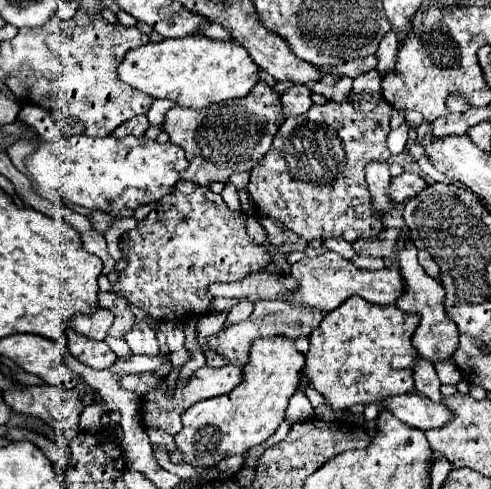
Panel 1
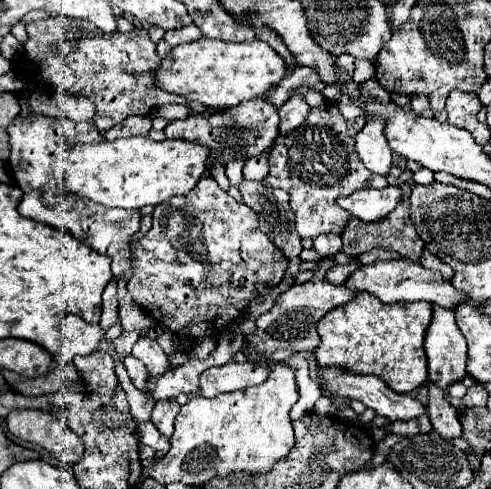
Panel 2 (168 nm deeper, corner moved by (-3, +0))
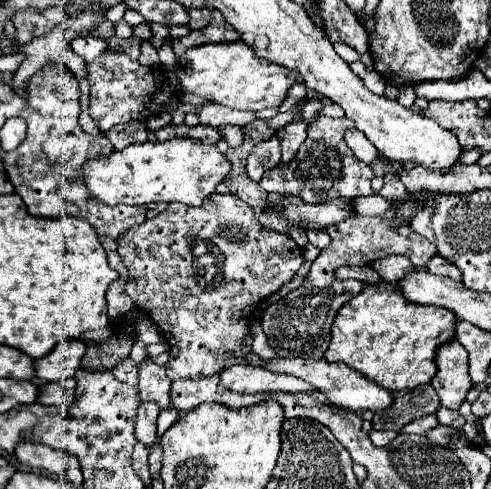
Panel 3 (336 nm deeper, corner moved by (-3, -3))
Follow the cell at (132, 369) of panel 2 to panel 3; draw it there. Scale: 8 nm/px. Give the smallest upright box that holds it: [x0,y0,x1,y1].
[136,400,160,448]

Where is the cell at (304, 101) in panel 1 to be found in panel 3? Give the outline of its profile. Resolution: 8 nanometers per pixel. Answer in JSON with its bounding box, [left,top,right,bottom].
[278,120,308,162]

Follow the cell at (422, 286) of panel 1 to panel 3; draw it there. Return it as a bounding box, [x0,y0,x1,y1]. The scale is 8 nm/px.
[432,338,472,410]

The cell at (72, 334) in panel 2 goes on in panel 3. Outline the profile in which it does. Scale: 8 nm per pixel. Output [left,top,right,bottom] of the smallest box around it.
[36,340,86,382]

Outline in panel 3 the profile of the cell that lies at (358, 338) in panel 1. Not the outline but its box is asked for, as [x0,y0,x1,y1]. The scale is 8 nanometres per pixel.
[324,284,456,392]

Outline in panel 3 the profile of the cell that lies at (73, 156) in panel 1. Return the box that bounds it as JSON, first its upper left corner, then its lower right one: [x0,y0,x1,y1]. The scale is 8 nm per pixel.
[82,138,230,206]

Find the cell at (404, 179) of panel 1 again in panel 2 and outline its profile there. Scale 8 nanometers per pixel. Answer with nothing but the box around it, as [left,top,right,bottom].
[338,187,402,223]

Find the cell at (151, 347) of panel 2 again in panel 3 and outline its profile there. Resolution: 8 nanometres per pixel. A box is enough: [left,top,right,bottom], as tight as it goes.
[140,356,172,408]

